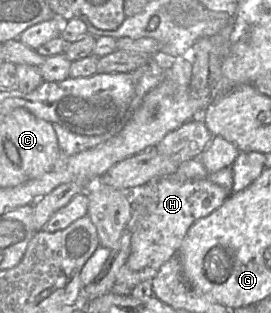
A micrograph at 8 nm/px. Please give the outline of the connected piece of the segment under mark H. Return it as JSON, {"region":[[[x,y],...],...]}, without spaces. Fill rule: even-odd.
{"region":[[[171,176],[152,179],[131,191],[134,216],[127,223],[127,229],[132,233],[131,251],[111,290],[118,295],[130,295],[137,284],[152,280],[160,267],[178,254],[190,226],[211,214],[229,196],[224,188],[207,179],[178,181]]]}

